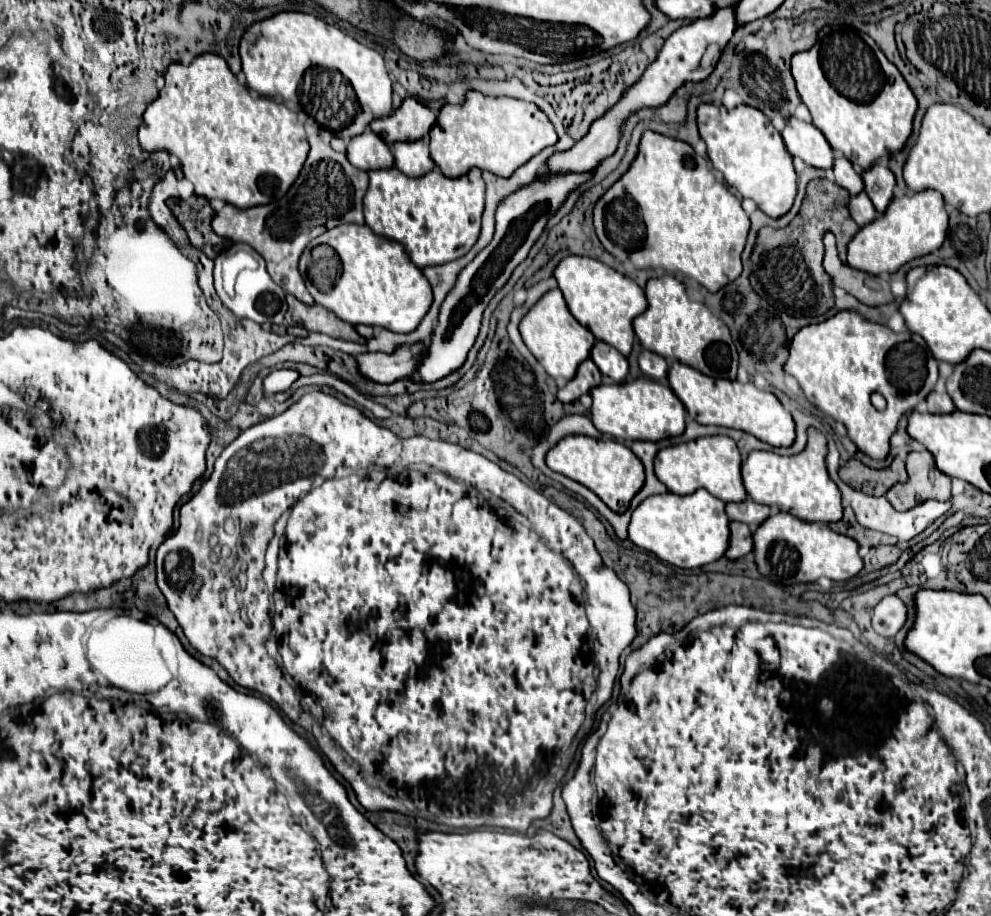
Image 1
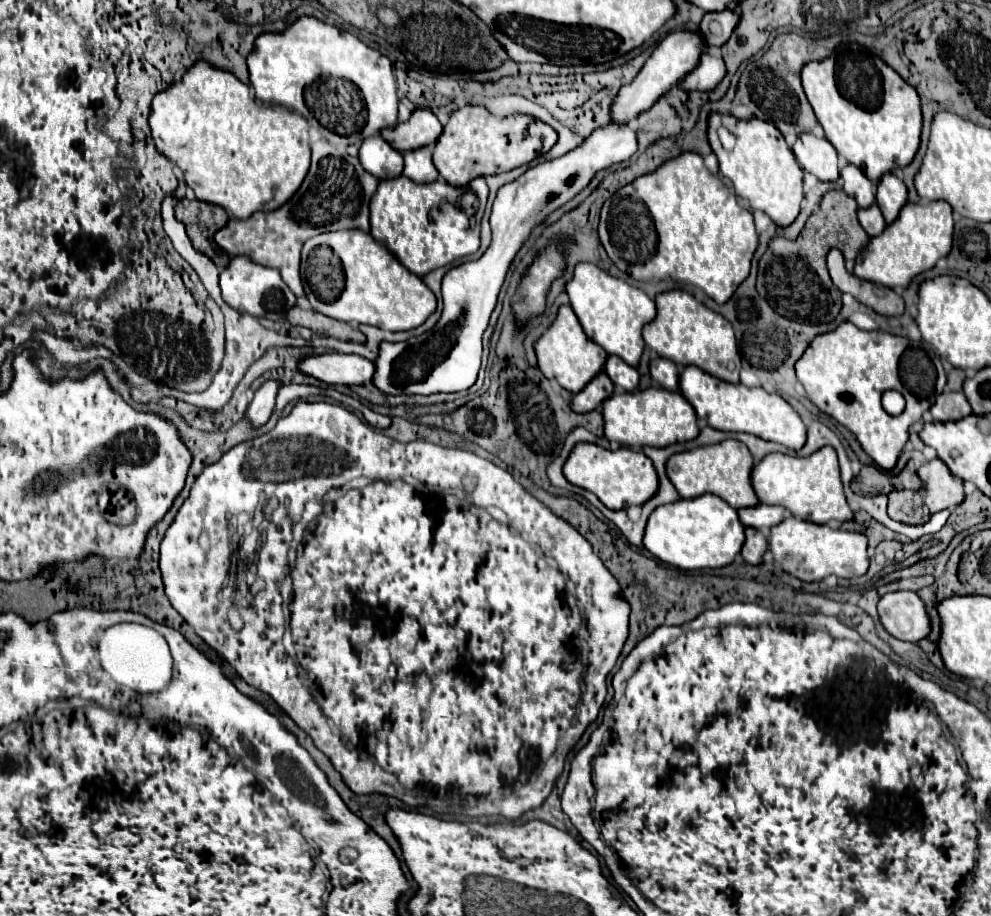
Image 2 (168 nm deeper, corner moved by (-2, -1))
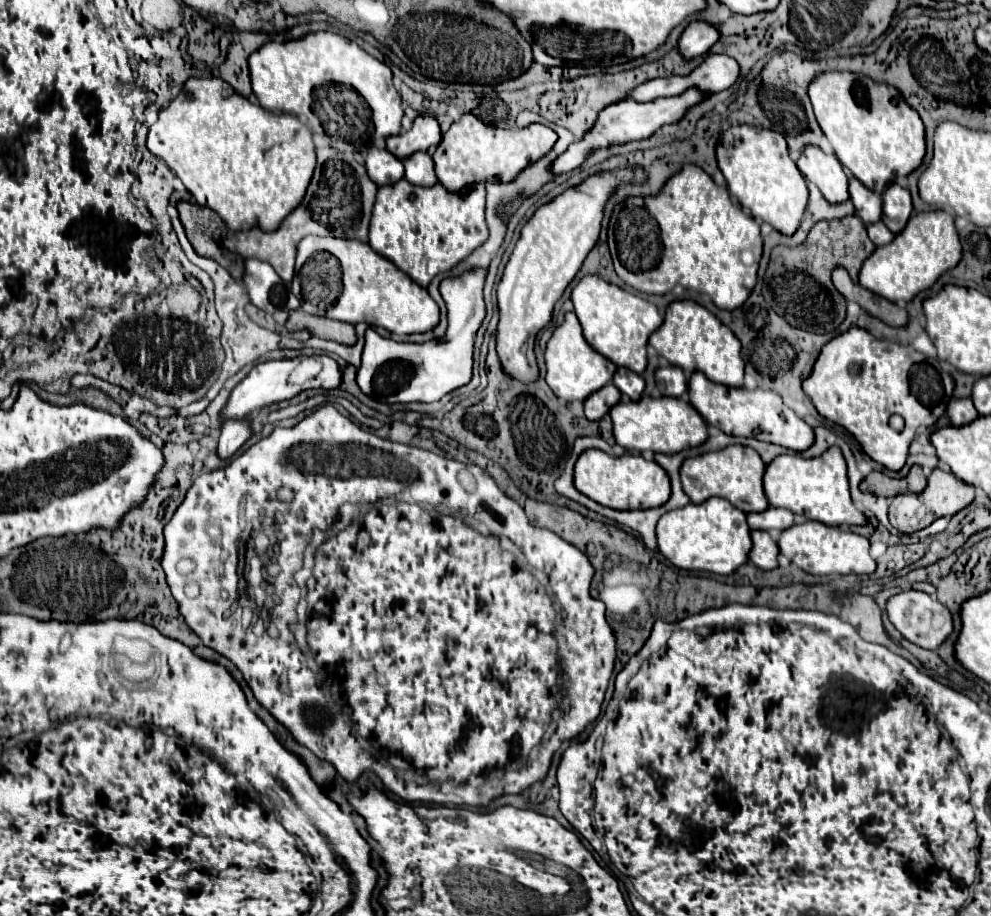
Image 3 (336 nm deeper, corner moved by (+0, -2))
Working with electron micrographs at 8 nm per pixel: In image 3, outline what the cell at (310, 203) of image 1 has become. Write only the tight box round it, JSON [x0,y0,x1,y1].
[222,145,378,283]

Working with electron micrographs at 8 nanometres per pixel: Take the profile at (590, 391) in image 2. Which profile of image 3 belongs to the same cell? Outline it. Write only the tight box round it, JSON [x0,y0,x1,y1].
[584,383,620,421]

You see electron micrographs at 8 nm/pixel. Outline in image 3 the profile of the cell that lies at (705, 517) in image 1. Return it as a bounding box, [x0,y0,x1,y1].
[656,497,750,575]

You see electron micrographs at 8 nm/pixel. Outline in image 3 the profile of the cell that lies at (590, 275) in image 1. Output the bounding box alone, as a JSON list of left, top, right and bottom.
[572,275,662,373]

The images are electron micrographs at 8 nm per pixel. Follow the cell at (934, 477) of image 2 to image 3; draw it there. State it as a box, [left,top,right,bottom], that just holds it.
[888,469,974,533]

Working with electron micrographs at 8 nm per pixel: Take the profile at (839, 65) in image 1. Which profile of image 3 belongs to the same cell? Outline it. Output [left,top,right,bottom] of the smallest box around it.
[808,71,926,195]

